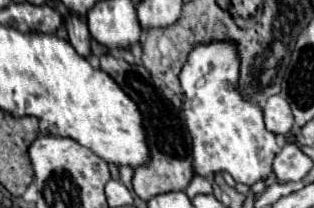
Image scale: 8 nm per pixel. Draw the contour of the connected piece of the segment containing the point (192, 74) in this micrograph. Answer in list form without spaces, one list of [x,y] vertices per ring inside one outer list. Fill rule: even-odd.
[[[209,43],[197,45],[191,53],[187,63],[181,69],[181,85],[185,93],[183,101],[183,115],[187,119],[187,129],[193,137],[193,167],[199,175],[213,175],[217,171],[229,171],[237,183],[253,185],[259,179],[267,179],[271,173],[271,163],[275,155],[281,151],[273,133],[269,133],[263,125],[263,113],[257,105],[245,101],[237,91],[239,79],[239,57],[233,43]]]

